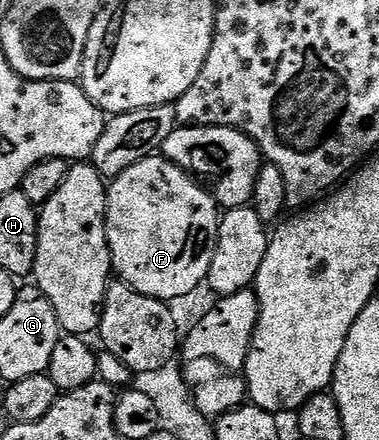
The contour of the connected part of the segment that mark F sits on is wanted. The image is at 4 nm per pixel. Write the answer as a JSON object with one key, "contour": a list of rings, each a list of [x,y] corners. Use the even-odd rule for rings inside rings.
{"contour":[[[155,154],[128,166],[124,174],[109,181],[106,194],[106,237],[110,247],[112,268],[121,283],[130,285],[140,294],[157,300],[175,302],[181,296],[203,287],[216,250],[220,208],[213,195],[206,192],[187,174],[161,154]]]}

